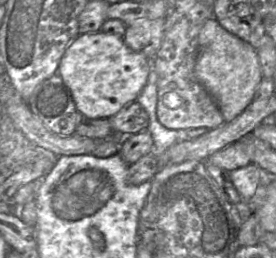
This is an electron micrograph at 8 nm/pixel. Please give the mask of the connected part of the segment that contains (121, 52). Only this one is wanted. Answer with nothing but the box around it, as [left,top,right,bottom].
[58,31,152,119]

